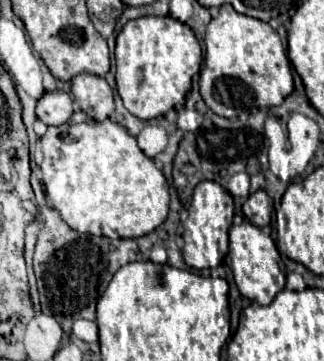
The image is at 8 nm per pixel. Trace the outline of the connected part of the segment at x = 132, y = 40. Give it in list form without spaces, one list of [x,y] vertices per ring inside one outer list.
[[[142,16],[128,20],[116,36],[116,84],[118,94],[130,114],[152,120],[170,108],[180,108],[192,86],[192,76],[200,72],[202,48],[194,30],[170,16]]]

